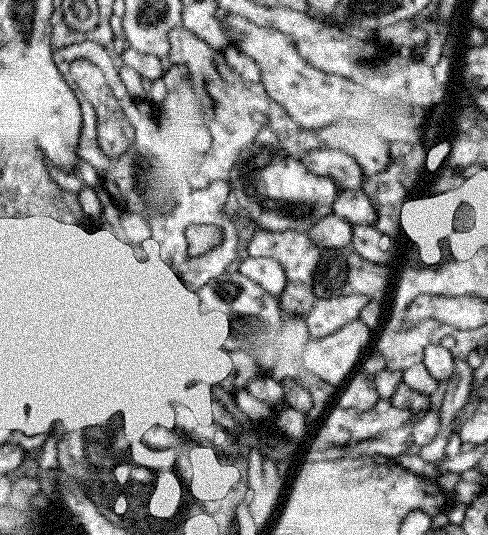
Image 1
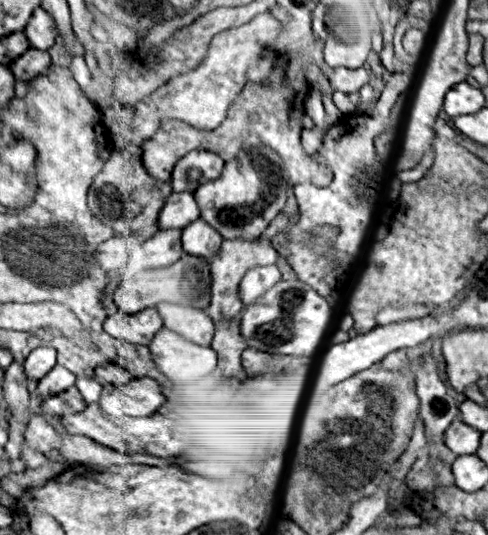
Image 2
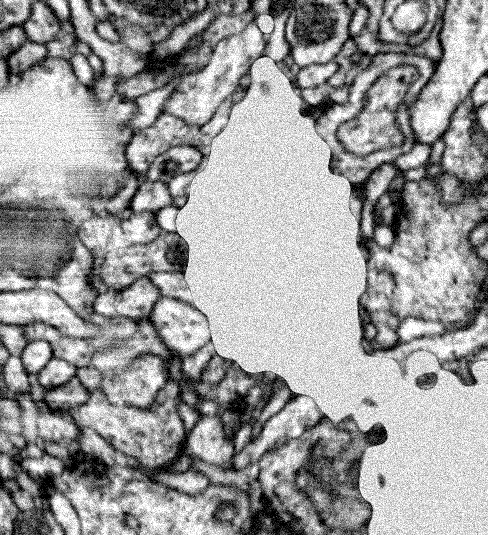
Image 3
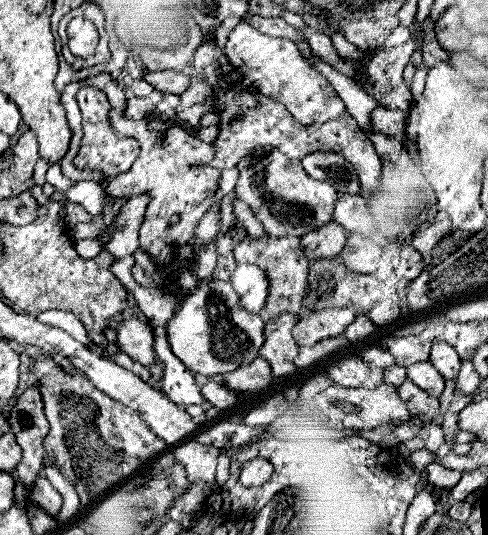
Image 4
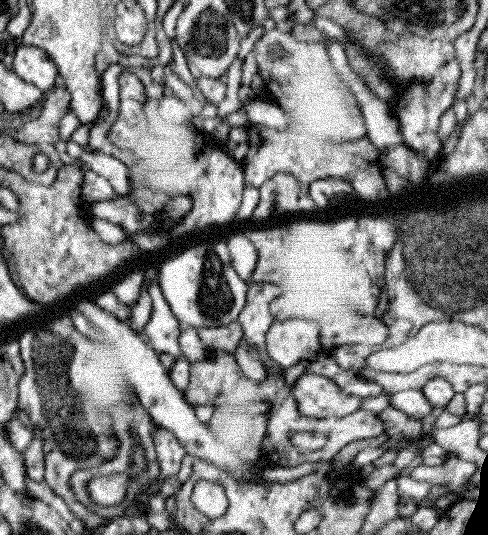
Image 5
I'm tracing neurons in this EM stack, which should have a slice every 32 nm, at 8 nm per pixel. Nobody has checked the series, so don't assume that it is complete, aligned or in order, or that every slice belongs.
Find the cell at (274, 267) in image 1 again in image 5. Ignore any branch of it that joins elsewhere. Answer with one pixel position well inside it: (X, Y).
(245, 256)

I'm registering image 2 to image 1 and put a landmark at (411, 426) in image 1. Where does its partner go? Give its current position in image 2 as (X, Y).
(57, 430)

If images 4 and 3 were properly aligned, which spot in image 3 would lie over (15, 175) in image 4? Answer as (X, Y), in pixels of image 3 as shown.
(462, 149)

